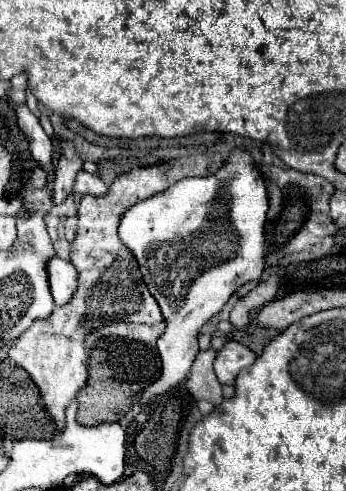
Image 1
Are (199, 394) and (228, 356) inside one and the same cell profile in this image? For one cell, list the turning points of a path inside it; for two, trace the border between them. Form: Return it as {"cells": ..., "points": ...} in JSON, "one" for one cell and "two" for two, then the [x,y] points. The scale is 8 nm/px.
{"cells":"two","points":[[217,352],[216,359],[214,360],[213,369],[216,373],[216,378],[218,379],[218,382],[220,382],[220,384],[222,385]]}

